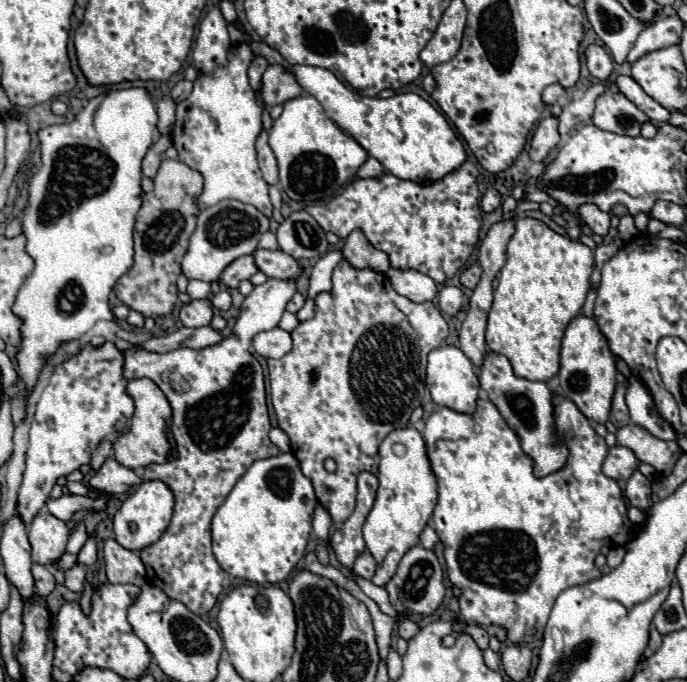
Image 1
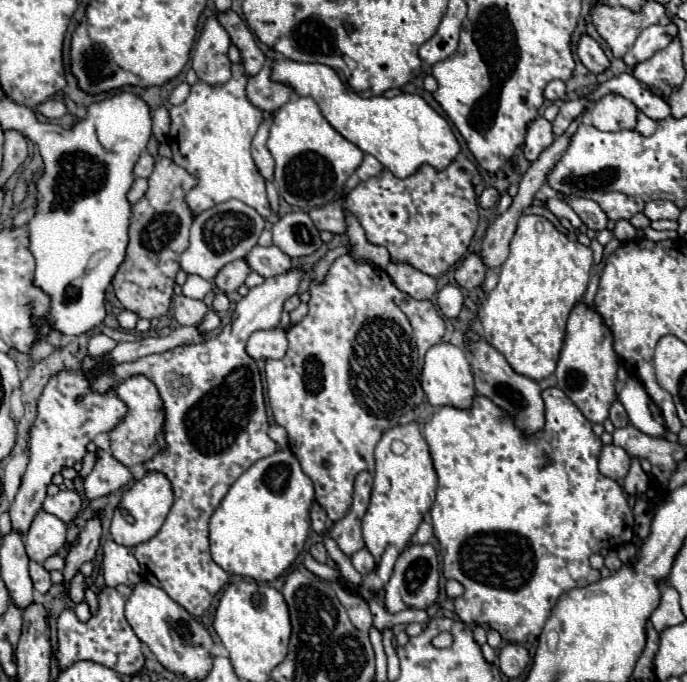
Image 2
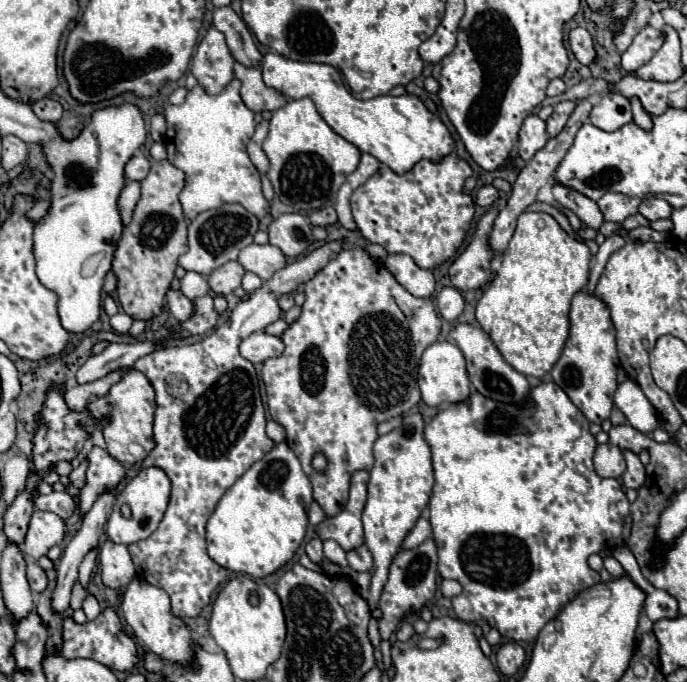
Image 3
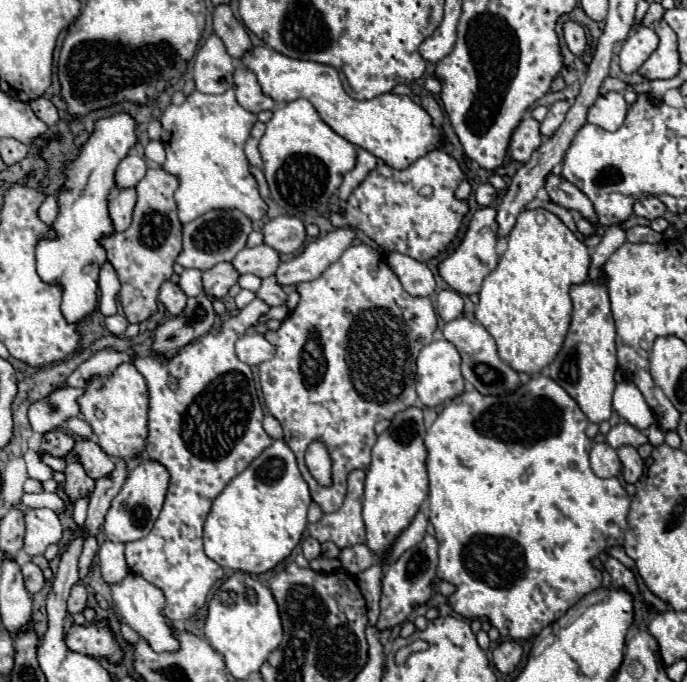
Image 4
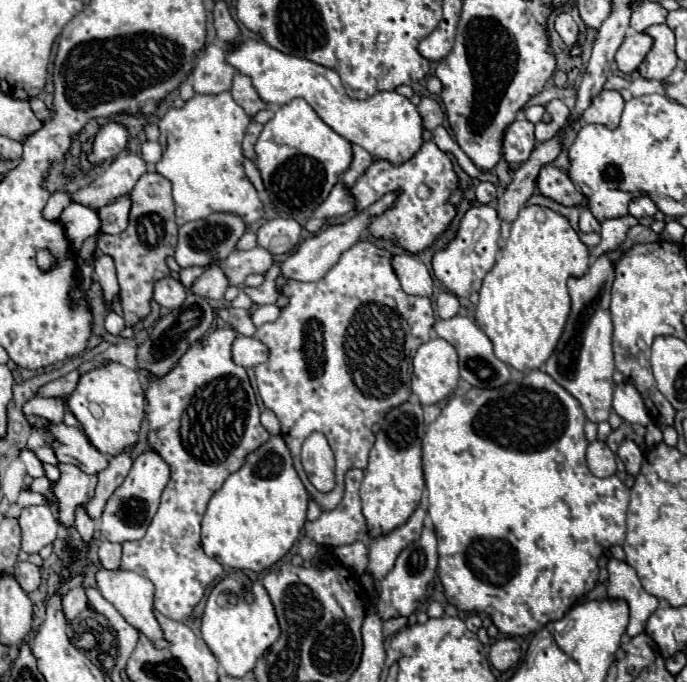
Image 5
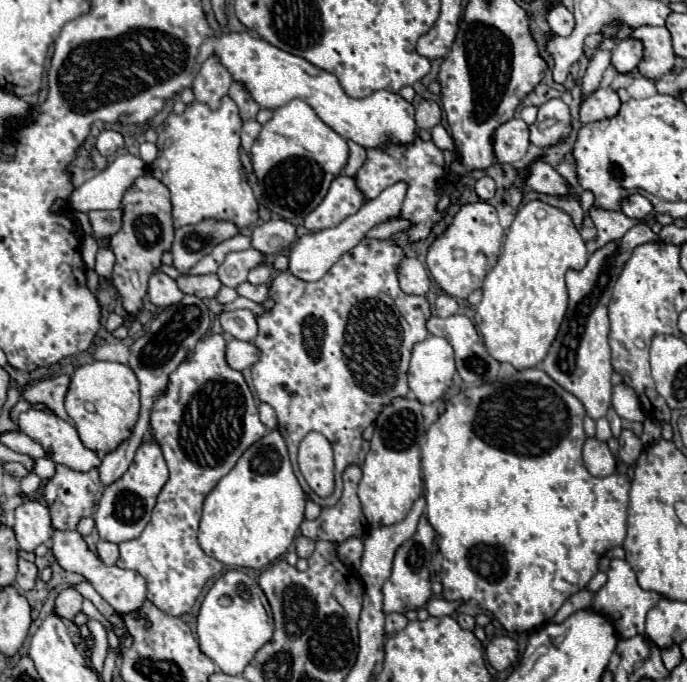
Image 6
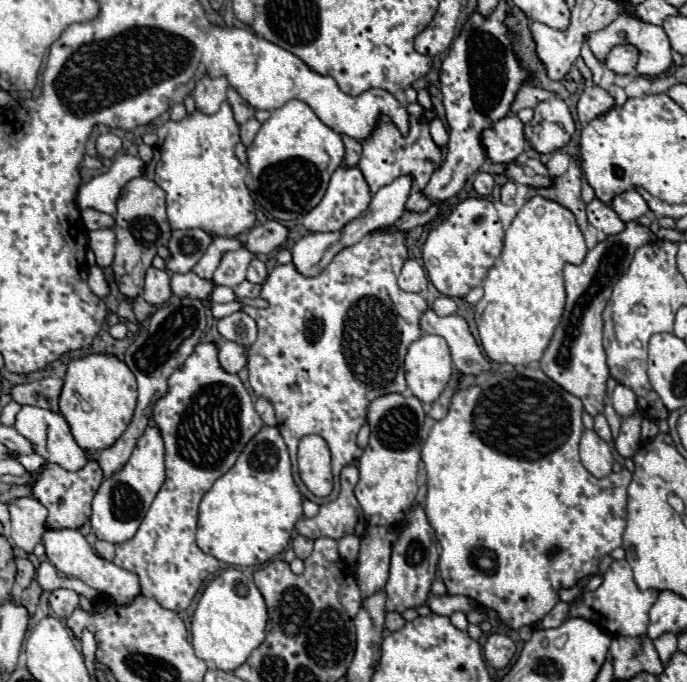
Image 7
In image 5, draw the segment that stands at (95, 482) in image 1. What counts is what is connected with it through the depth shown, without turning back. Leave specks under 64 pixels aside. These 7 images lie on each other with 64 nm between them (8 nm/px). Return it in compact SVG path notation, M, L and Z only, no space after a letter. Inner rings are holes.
M26 416L26 420L32 428L46 430L50 434L48 444L54 450L58 462L74 464L86 474L98 474L100 468L104 468L104 464L108 464L108 458L104 454L96 452L96 448L92 448L92 444L88 444L88 438L84 436L82 430L78 430L74 426L66 426L62 422L52 424L40 416ZM80 508L80 512L76 514L76 522L74 522L74 526L76 526L78 534L80 534L84 540L90 540L92 534L94 534L94 530L96 530L96 522L86 514L84 508Z

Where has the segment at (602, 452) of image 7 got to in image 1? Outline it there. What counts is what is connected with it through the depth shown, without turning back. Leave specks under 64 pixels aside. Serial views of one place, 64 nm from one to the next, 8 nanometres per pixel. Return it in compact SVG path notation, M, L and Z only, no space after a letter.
M622 446L608 448L608 454L602 464L602 472L608 478L616 482L626 482L636 468L638 468L638 460L630 448L622 448Z

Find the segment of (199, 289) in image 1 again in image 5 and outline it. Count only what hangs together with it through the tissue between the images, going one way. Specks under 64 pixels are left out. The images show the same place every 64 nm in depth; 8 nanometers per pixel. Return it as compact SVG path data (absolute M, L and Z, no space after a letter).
M202 266L184 268L184 270L180 270L180 282L182 282L184 286L190 286L190 284L192 284L192 280L196 280L196 276L200 276L202 272L204 272L204 268L202 268Z

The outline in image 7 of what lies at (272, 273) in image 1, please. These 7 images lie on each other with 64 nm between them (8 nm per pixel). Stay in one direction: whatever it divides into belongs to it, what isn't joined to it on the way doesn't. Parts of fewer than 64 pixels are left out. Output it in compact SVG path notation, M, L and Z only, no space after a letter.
M240 248L236 252L226 252L220 260L220 266L214 272L214 282L220 286L228 286L234 288L236 284L244 282L246 278L246 268L250 264L250 260L254 258L254 254L250 254L246 248Z

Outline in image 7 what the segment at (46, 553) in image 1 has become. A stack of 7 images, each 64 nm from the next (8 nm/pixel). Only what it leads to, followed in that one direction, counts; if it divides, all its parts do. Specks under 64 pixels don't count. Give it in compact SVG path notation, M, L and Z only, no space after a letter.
M30 496L8 502L8 510L12 524L12 542L30 554L40 542L40 536L46 532L44 520L48 516L48 510Z

